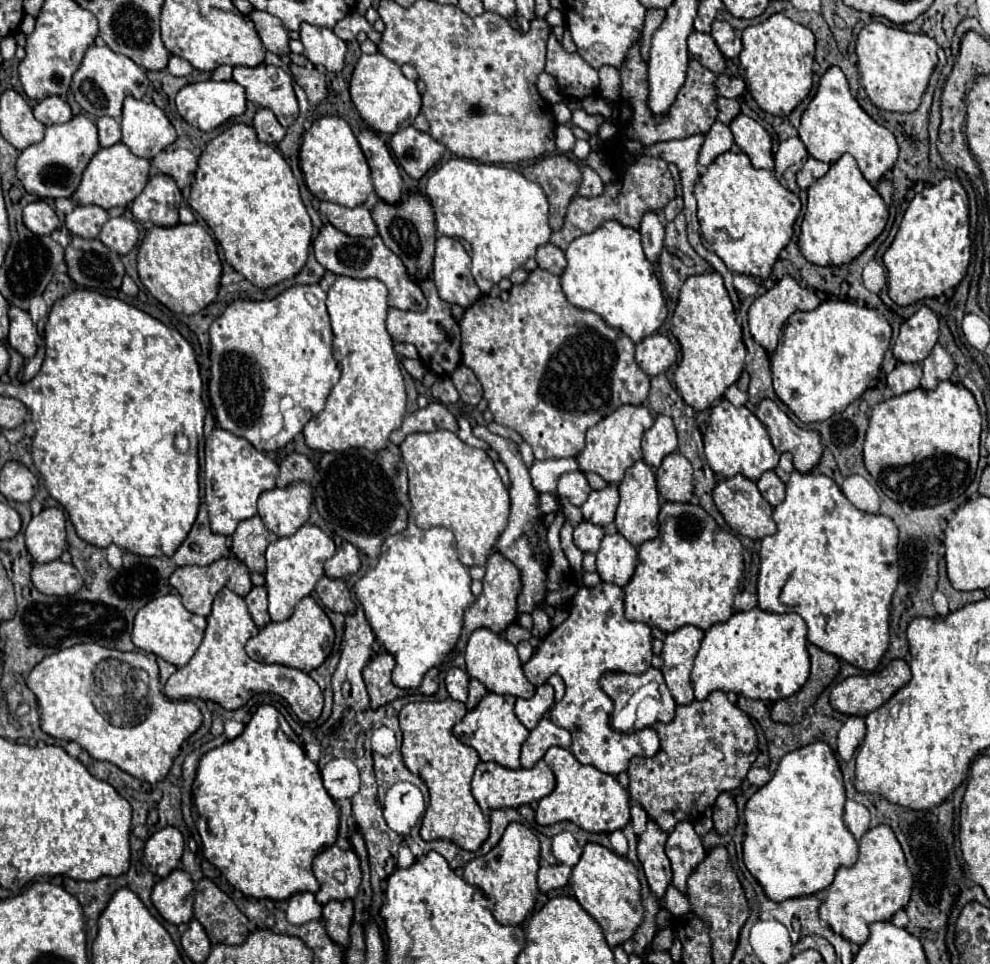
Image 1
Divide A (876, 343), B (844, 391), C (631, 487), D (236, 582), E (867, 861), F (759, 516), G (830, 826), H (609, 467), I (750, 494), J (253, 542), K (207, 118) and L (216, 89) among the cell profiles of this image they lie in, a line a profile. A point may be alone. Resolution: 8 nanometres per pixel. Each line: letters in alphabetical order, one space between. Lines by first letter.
A B
C
D
E
F I
G
H
J
K L

